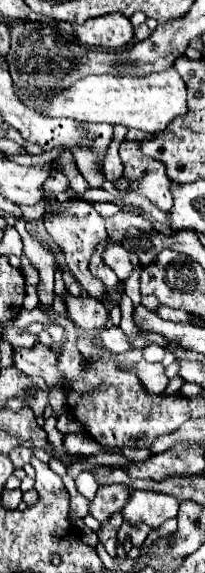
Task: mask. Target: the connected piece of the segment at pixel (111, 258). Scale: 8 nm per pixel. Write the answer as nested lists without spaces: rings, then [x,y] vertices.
[[[112,244],[108,246],[108,250],[104,252],[104,262],[116,272],[116,276],[120,278],[120,282],[126,282],[130,272],[140,264],[138,256],[134,252],[128,252],[126,248],[122,248],[120,244]]]

